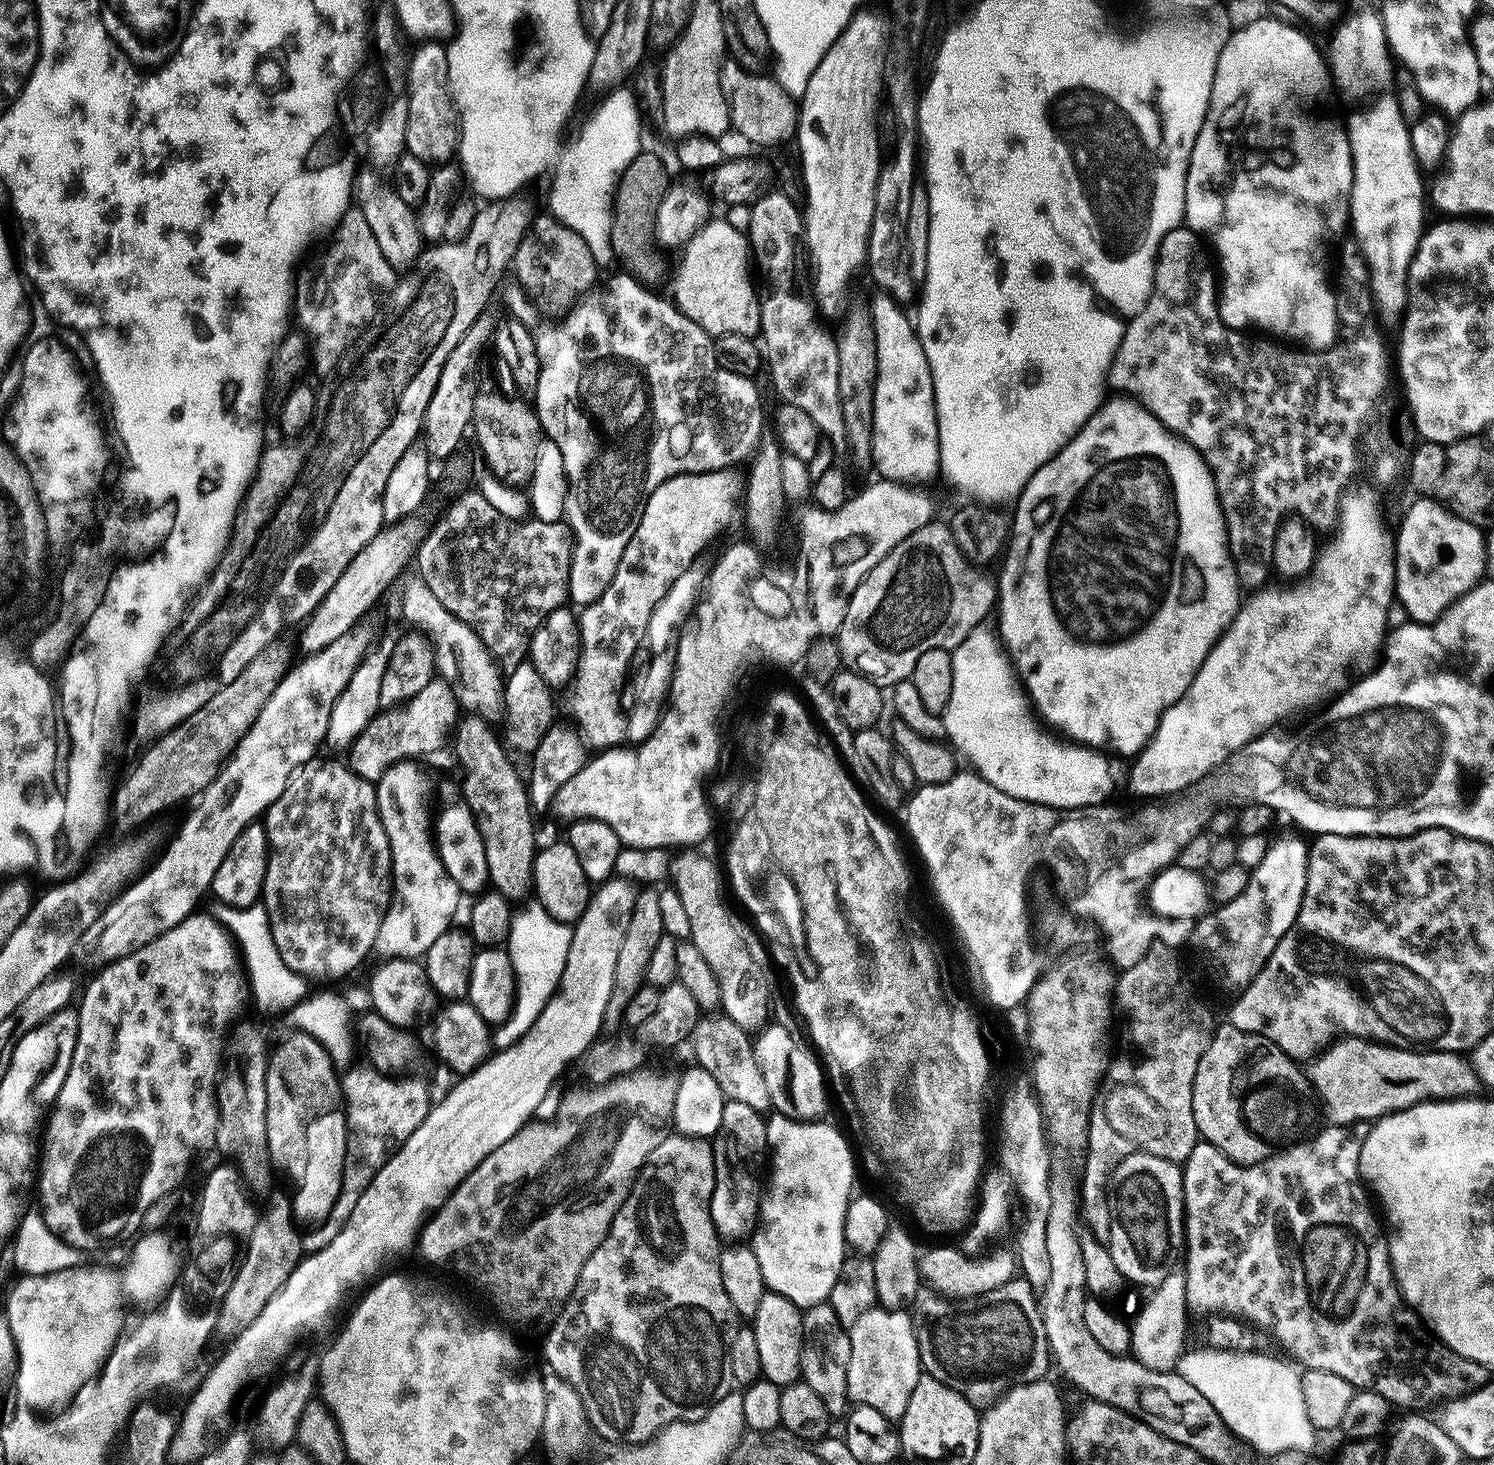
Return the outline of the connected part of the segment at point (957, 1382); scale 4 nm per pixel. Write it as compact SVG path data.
M1023 1278L998 1286L998 1290L975 1302L956 1306L953 1312L940 1316L929 1328L920 1328L920 1362L923 1371L938 1382L950 1386L962 1398L977 1406L988 1406L1000 1399L1010 1388L1045 1379L1050 1372L1050 1353L1046 1342L1046 1330L1042 1326L1040 1305L1034 1289Z

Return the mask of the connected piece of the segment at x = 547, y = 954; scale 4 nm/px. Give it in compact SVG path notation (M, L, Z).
M539 902L531 903L525 903L525 908L513 915L512 929L508 935L506 951L516 975L516 1001L509 1016L495 1025L494 1040L500 1046L515 1044L531 1030L550 997L559 989L562 970L570 954L572 928L555 920Z

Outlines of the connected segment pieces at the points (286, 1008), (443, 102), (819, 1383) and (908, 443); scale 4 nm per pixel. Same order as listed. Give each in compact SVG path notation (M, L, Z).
M254 903L249 908L232 908L229 904L220 904L217 909L217 912L214 912L215 919L227 929L231 939L238 945L251 1003L253 1000L262 1011L269 1012L272 1016L279 1012L287 1014L296 1005L303 1004L309 995L309 981L290 970L286 962L282 962L282 954L278 954L278 946L274 946L274 938L270 934L268 915L263 903Z
M424 42L419 45L421 48L416 53L411 53L408 67L406 69L406 84L408 80L408 93L406 93L406 99L408 102L408 117L406 118L406 150L418 158L422 158L424 163L429 166L440 166L448 160L457 155L459 145L459 117L456 115L456 103L452 101L452 91L448 85L448 70L447 70L447 52L448 49L443 43L440 42Z
M825 1302L816 1304L813 1308L803 1309L802 1330L804 1331L804 1341L800 1347L800 1374L803 1383L810 1386L810 1390L814 1390L814 1394L818 1394L818 1398L822 1398L822 1402L826 1406L829 1417L843 1417L850 1408L850 1397L848 1395L848 1370L847 1367L841 1366L847 1361L850 1354L850 1338L848 1337L848 1328L842 1322L838 1322L838 1314L834 1314L831 1303Z
M877 291L877 296L872 300L872 312L870 319L874 330L874 342L876 343L876 385L874 386L874 416L872 418L872 464L877 468L879 475L885 480L895 480L898 484L920 486L932 475L940 472L940 443L938 442L938 422L936 421L936 403L934 402L934 382L930 374L930 362L926 362L926 354L922 350L922 342L916 333L916 325L913 317L903 312L902 304L887 292Z

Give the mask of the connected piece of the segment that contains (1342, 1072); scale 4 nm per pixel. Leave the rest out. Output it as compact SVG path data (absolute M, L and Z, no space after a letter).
M1359 1036L1337 1039L1323 1049L1307 1065L1306 1075L1311 1091L1320 1095L1324 1116L1332 1126L1356 1126L1359 1120L1375 1122L1391 1112L1413 1108L1415 1104L1427 1104L1437 1100L1468 1098L1478 1088L1476 1072L1463 1055L1454 1052L1421 1052L1407 1048L1393 1048L1374 1040L1361 1040Z

